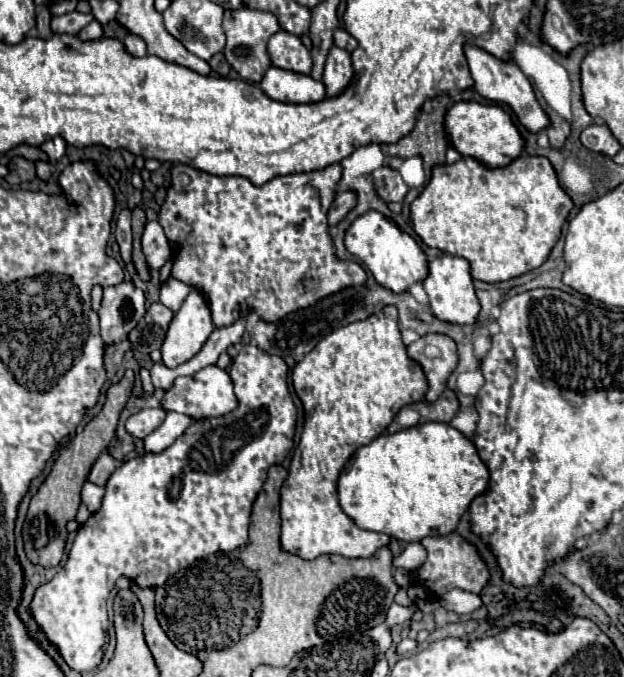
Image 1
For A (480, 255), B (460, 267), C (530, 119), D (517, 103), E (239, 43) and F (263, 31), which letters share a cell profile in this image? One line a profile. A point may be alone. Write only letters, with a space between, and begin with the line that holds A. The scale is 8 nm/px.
A
B
C D
E F

